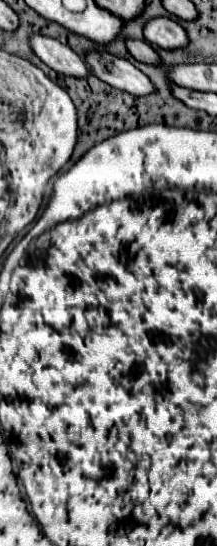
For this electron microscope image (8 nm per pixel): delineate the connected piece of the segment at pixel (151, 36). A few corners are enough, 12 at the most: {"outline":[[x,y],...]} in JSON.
{"outline":[[169,17],[149,19],[143,33],[163,49],[185,47],[185,29]]}

